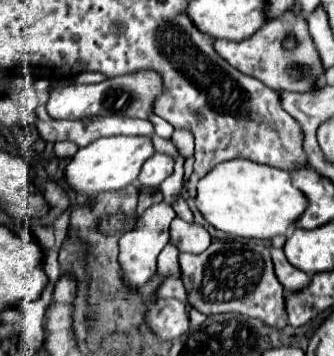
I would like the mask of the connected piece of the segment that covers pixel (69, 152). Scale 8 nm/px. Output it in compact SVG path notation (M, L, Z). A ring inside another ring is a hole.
M69 141L56 142L53 148L54 157L57 159L71 158L78 149L78 146Z

